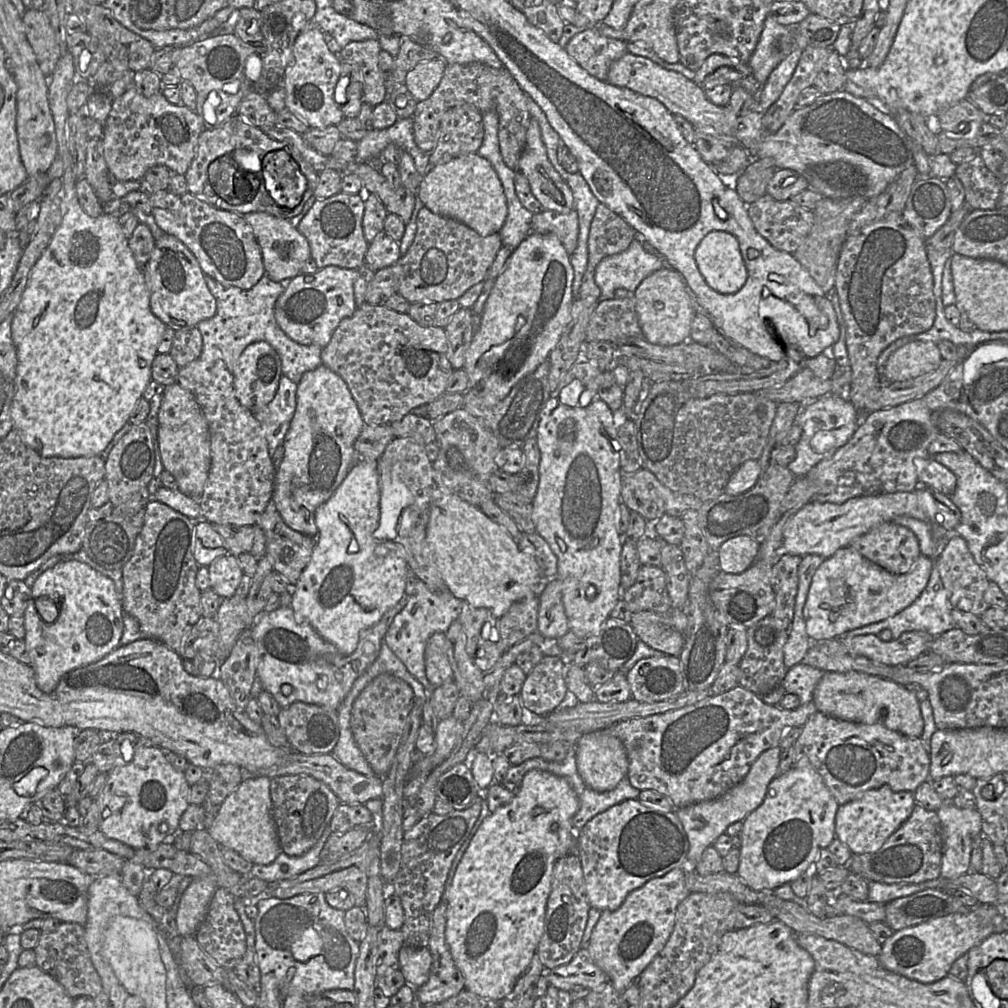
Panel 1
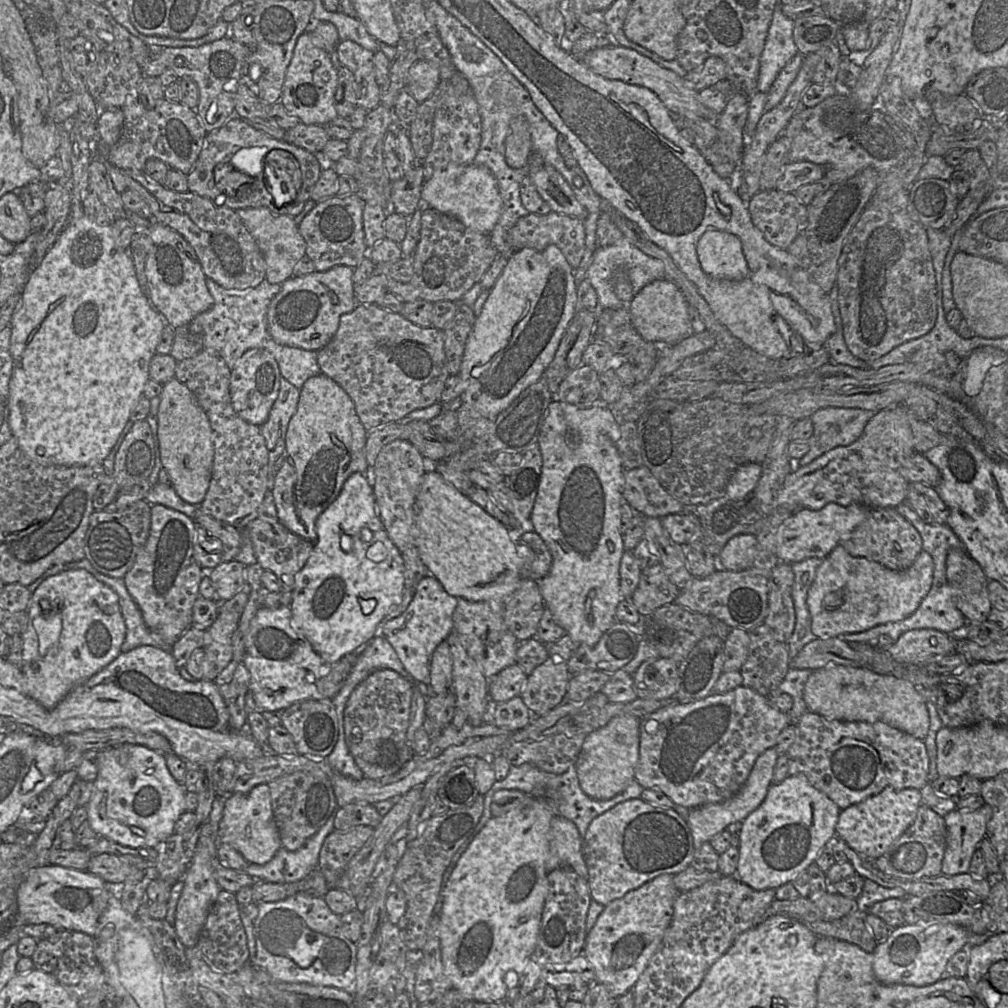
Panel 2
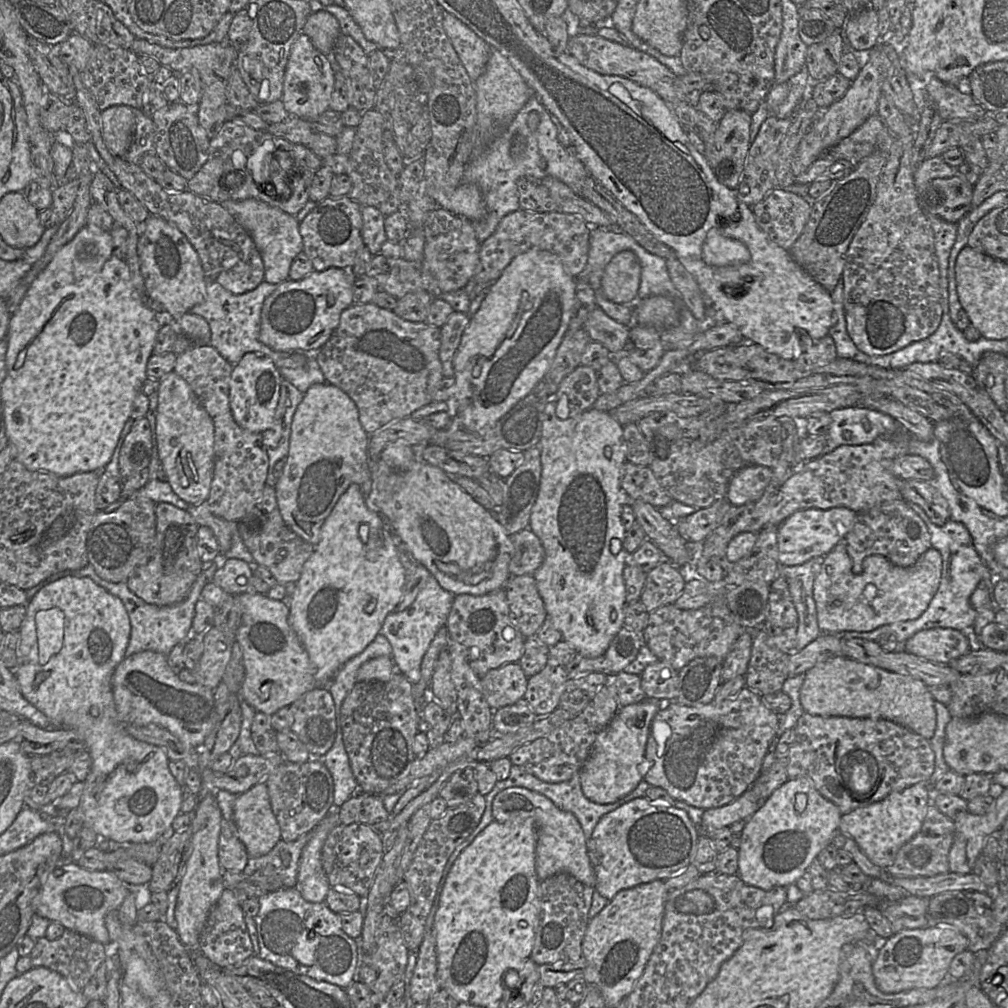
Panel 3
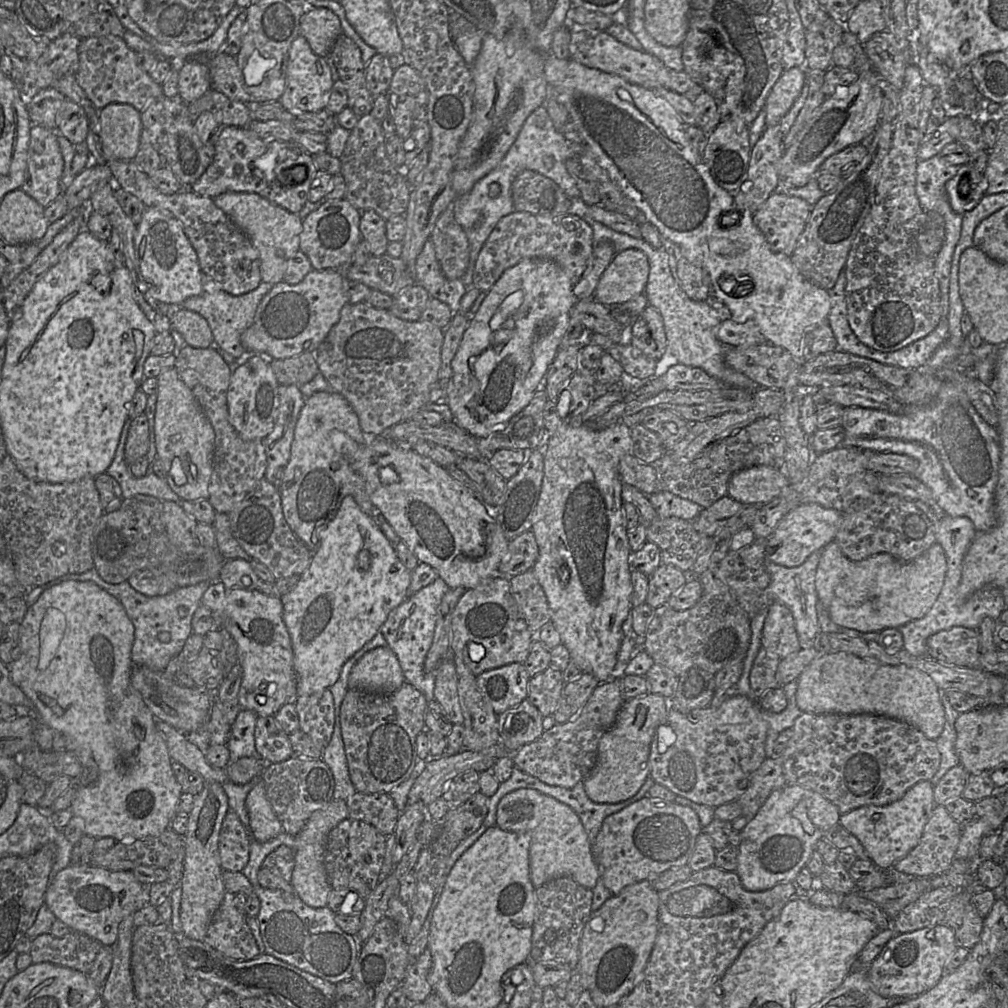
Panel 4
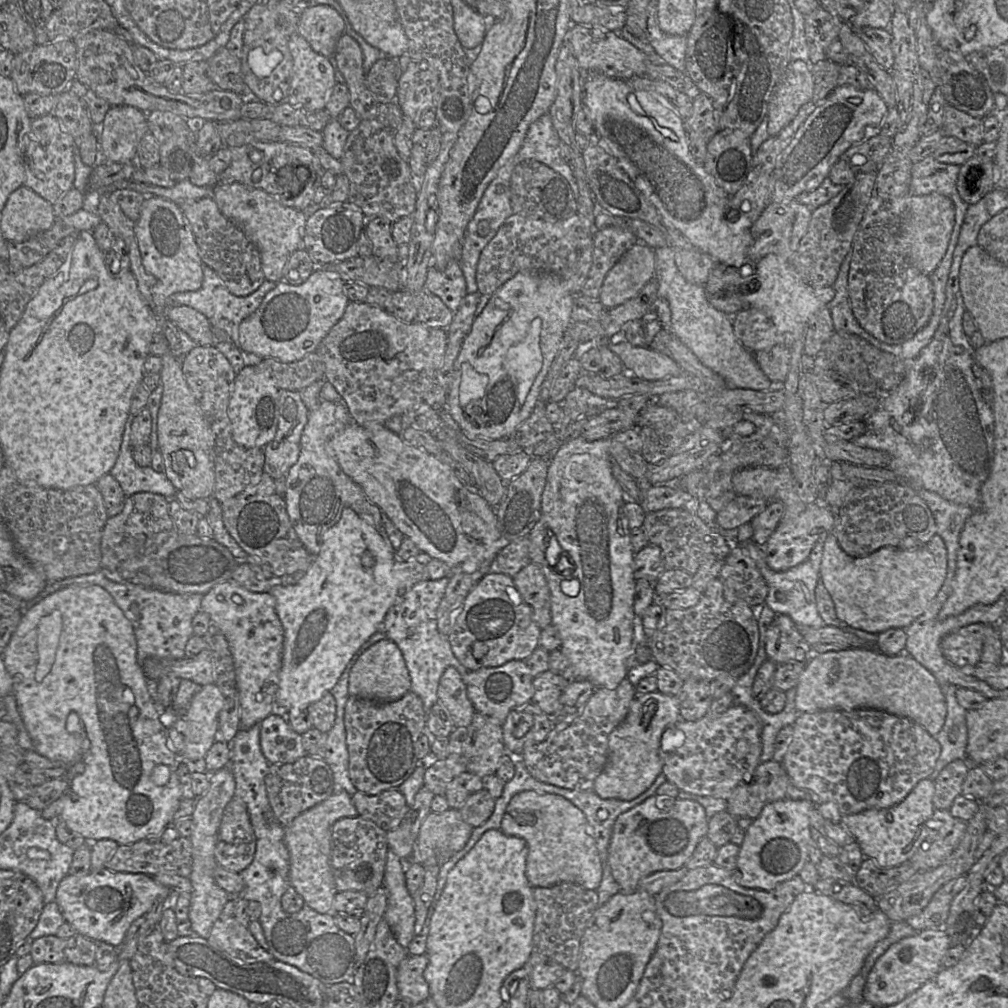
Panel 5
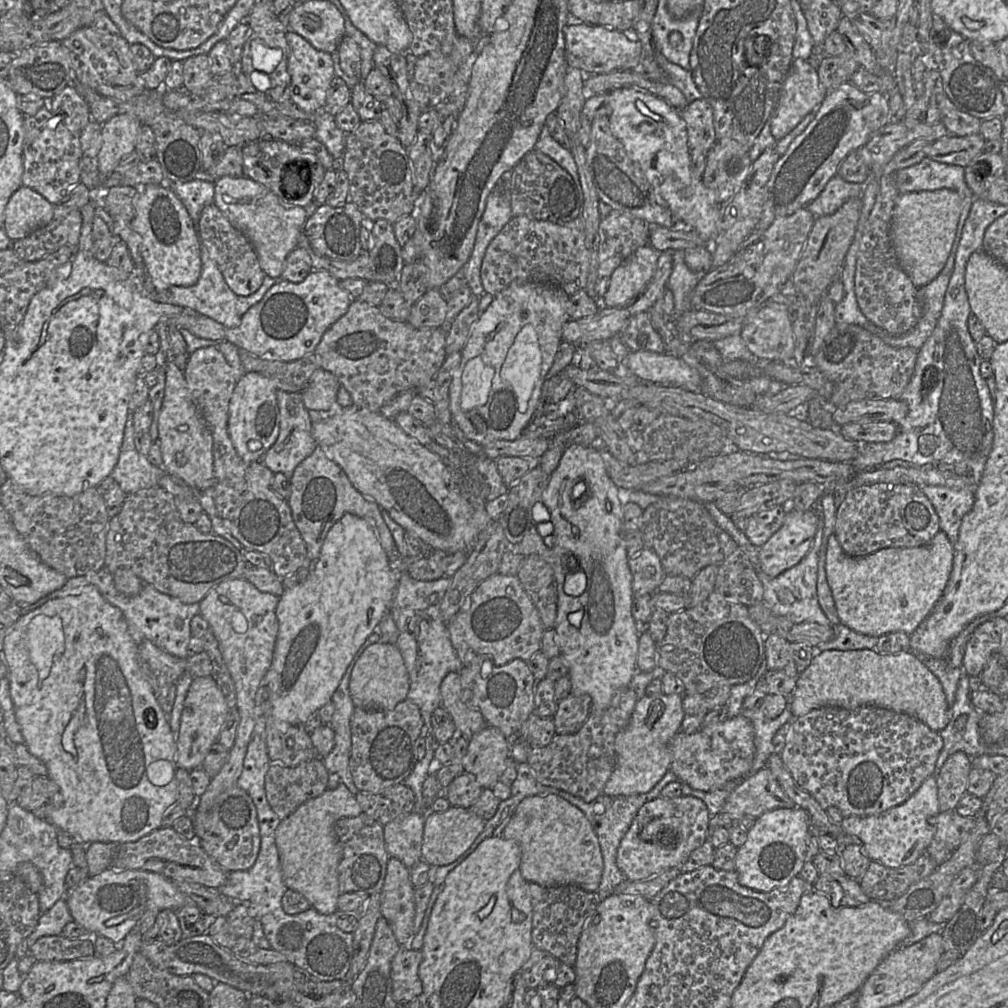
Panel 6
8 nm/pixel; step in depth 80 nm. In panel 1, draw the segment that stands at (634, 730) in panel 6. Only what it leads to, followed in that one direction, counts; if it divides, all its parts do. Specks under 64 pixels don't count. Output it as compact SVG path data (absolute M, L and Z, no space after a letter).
M609 728L582 735L575 743L577 771L583 782L597 792L614 789L627 776L629 761L626 749L619 738L610 733Z

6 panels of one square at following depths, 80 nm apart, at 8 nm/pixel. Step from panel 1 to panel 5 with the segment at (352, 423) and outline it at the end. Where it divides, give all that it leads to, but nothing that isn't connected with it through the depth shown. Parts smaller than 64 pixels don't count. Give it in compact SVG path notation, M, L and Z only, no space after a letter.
M321 400L315 409L308 412L307 423L303 429L300 440L299 458L286 475L286 492L284 500L287 514L300 541L314 557L321 549L323 534L338 522L342 510L346 507L353 509L357 514L369 520L378 530L380 530L383 538L387 539L387 536L382 531L382 510L369 501L362 488L344 473L337 461L327 451L327 443L334 434L343 430L352 422L352 417L344 402L334 403Z

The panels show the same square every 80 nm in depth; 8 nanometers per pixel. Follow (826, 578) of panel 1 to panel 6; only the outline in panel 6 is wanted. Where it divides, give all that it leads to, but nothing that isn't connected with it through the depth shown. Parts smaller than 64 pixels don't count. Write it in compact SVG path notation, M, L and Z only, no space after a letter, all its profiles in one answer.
M942 530L926 545L913 548L885 547L862 557L847 555L836 535L832 534L828 540L826 576L840 624L868 636L880 637L891 632L905 632L910 636L941 598L952 572L953 556L954 546Z

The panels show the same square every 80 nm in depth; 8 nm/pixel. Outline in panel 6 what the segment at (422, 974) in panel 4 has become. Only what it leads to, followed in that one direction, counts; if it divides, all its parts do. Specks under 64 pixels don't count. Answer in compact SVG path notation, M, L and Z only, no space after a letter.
M403 947L391 961L390 979L392 997L399 1003L410 1003L423 993L422 982L418 975L423 955L421 950Z

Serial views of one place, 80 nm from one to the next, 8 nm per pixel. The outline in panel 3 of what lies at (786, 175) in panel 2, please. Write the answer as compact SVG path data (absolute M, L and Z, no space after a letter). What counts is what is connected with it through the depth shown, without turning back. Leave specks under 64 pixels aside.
M823 154L805 172L795 177L794 181L809 185L819 178L838 180L850 174L854 168L847 160L835 159L829 154Z

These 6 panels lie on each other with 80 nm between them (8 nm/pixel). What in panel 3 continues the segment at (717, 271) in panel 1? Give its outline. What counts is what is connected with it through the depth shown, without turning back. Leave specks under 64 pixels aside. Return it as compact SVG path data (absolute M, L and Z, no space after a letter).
M710 229L702 245L702 258L710 266L727 266L750 260L746 245L737 239Z

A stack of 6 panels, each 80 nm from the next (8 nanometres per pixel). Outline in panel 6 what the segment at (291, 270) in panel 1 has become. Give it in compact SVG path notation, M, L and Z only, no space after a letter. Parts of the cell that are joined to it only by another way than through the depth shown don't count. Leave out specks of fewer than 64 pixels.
M223 176L215 181L214 203L229 222L241 231L254 247L266 275L281 279L288 254L298 247L308 219L304 207L283 204L264 185L245 176Z

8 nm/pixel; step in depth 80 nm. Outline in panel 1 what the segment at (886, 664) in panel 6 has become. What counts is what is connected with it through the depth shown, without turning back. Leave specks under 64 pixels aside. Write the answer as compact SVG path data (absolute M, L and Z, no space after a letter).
M857 671L825 672L814 690L813 702L818 712L839 720L879 723L910 738L920 738L923 732L924 721L916 695L905 686L878 676Z

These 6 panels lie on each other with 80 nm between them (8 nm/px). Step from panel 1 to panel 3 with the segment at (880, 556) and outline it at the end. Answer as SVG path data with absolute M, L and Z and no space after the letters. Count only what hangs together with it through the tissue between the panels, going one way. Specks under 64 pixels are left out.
M904 499L886 501L866 511L857 513L853 528L840 541L853 561L852 571L862 571L864 558L870 555L882 555L900 567L910 567L918 558L931 548L931 535L920 516L909 507Z

